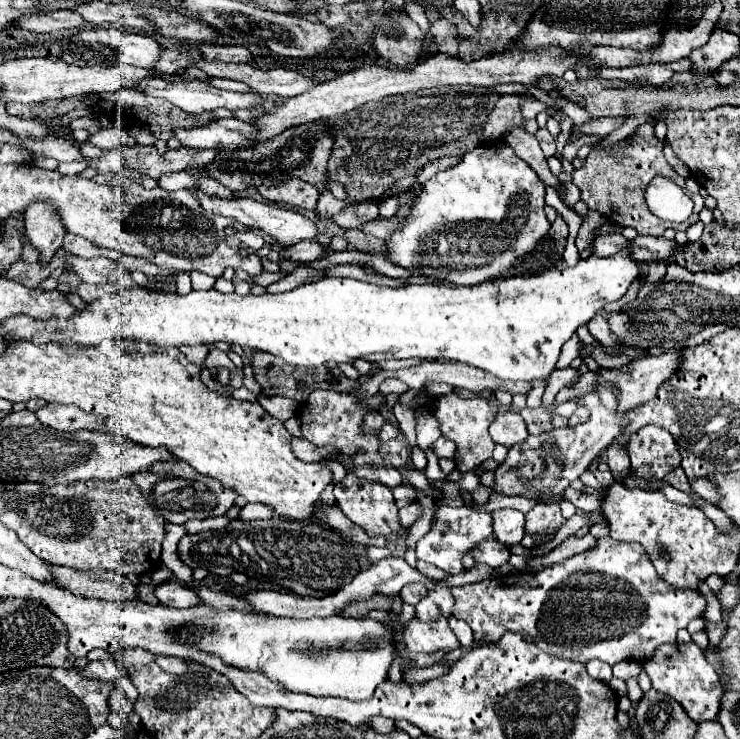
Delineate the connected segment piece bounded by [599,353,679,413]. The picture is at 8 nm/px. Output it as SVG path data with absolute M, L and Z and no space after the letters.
M663 353L659 357L635 359L621 369L601 369L599 375L615 387L615 399L619 411L625 413L633 405L647 403L655 397L657 387L675 373L679 365L679 353Z

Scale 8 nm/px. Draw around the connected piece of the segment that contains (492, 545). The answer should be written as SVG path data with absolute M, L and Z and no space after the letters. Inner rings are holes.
M493 537L491 539L485 539L481 541L475 549L473 549L473 557L477 563L487 563L489 567L499 567L499 565L505 565L507 559L509 559L509 553L507 553L507 547L501 547ZM485 545L485 555L479 555L477 551Z

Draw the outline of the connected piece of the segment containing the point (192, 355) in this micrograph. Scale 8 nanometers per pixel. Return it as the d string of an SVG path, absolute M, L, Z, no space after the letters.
M199 345L199 347L195 347L195 349L181 349L181 351L185 353L185 357L187 357L191 363L199 365L201 369L205 369L203 363L205 363L205 357L209 355L209 347L207 347L207 345Z

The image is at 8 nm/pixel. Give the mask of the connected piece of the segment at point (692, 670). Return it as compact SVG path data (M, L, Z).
M695 643L689 645L661 645L653 655L651 661L645 663L645 673L649 675L653 689L673 697L685 711L687 715L701 723L701 721L711 721L717 719L719 711L719 699L721 699L721 687L719 681L715 679L715 669L707 663L703 649L699 649Z

